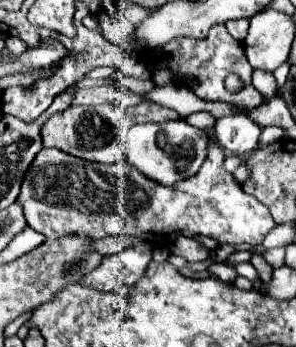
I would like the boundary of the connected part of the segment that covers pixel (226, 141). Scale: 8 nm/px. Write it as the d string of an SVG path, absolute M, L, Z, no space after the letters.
M243 115L217 119L217 123L213 127L215 143L221 149L225 149L233 155L239 155L239 157L247 155L259 147L259 135L261 135L261 127Z

